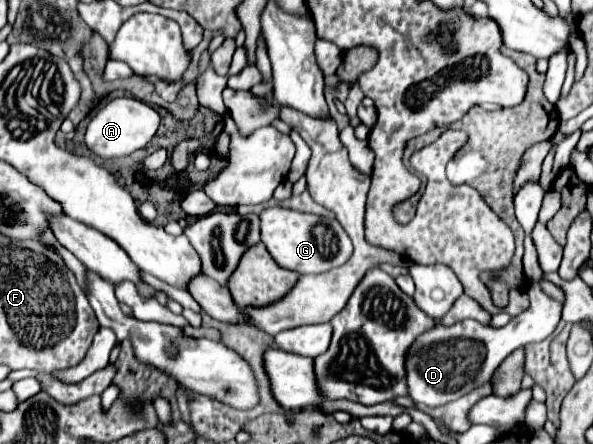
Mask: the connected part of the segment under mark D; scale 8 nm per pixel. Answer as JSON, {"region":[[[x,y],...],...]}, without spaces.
{"region":[[[530,283],[526,293],[530,297],[530,307],[500,329],[486,327],[474,319],[464,319],[454,325],[438,323],[434,325],[434,329],[422,333],[422,337],[414,341],[414,347],[406,351],[406,383],[410,389],[410,397],[416,403],[428,407],[456,401],[458,397],[490,381],[492,373],[514,349],[550,337],[560,321],[562,303],[546,295],[540,283]]]}

